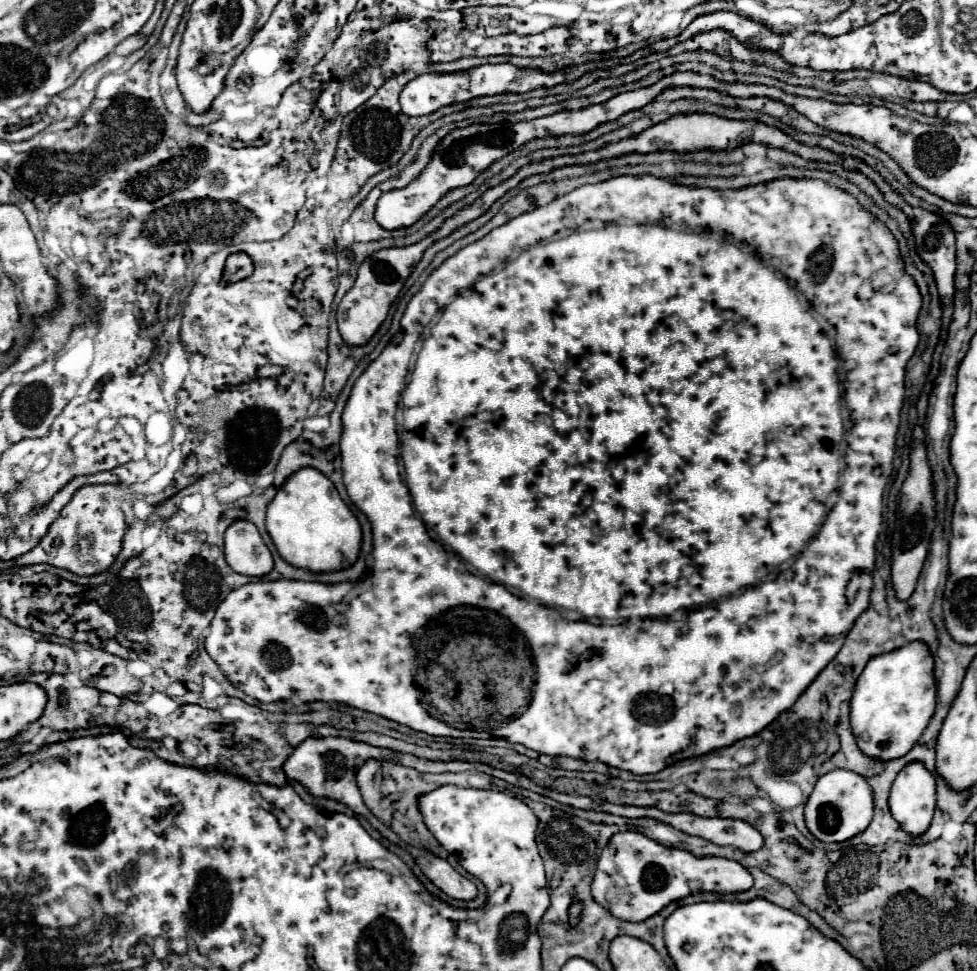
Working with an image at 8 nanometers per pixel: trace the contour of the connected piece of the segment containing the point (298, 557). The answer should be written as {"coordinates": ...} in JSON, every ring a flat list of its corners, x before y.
{"coordinates":[[300,468,286,480,286,484,282,484,282,488,278,488,276,496,272,498,272,502,268,504,268,510,266,510,266,530,268,530,270,538,274,540,278,554,286,562,300,566,300,568,308,568,312,572,346,568,356,562,358,552,360,552,362,530,360,530,356,516,344,504,338,490,334,488,334,484,316,468]]}

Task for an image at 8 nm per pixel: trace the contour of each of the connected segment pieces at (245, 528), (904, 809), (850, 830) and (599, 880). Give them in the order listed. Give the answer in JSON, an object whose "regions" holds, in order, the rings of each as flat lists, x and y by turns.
{"regions":[[[236,520,234,524,230,524,230,528,226,528,226,532,224,532,224,558,230,564,230,568,238,574,264,576,272,570,272,554,266,548,266,544,262,542,260,532,248,520]],[[910,762,898,772,890,792,890,812,908,834,922,834,936,808,936,778,922,762]],[[836,768,818,778,808,802,806,802,806,824,808,830,822,842,844,842,864,832,874,814,872,788,864,776]],[[626,830,614,834,600,854,598,870,592,880,594,900,610,910,616,918,642,922,674,900,696,892,744,892,752,888,754,878,748,868,736,860,720,856,696,856,688,850,668,848,640,832]]]}

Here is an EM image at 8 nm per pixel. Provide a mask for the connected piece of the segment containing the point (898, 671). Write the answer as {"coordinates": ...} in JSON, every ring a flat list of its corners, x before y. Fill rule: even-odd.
{"coordinates":[[914,640,868,660,852,696,850,724,864,754,880,760,894,760,904,756,920,740,934,708,934,656,926,642]]}

